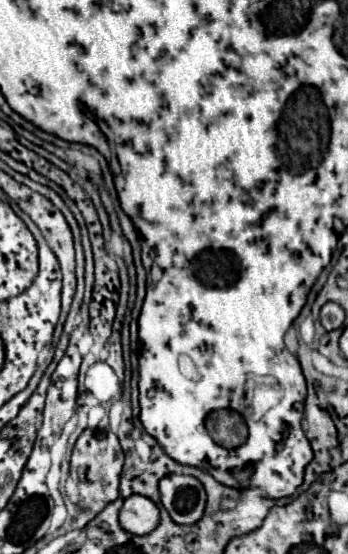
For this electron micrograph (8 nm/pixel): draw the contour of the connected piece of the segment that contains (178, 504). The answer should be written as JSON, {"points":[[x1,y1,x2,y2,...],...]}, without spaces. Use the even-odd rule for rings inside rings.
{"points":[[164,476,160,480,160,496,176,524,196,524,204,514,206,492,194,476]]}

